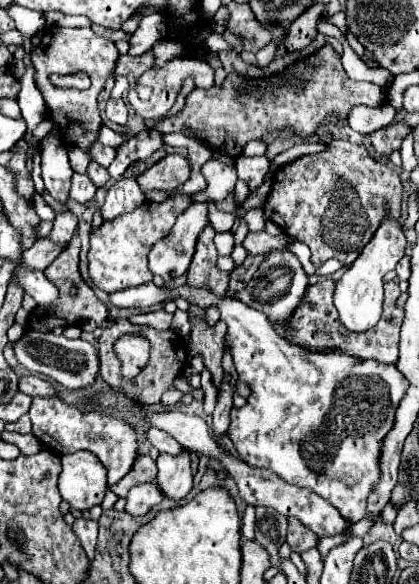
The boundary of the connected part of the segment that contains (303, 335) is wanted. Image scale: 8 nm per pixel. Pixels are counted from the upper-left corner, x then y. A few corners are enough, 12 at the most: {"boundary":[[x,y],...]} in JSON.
{"boundary":[[337,280],[307,286],[287,324],[287,342],[395,364],[403,310],[385,284],[383,316],[367,332],[343,328]]}

